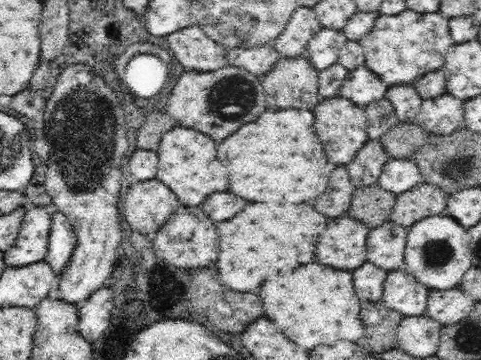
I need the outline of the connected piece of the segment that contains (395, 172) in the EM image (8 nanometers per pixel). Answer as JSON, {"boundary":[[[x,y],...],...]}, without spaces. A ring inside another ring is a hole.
{"boundary":[[[411,157],[389,158],[382,167],[379,185],[396,195],[400,195],[424,181],[419,167]]]}

